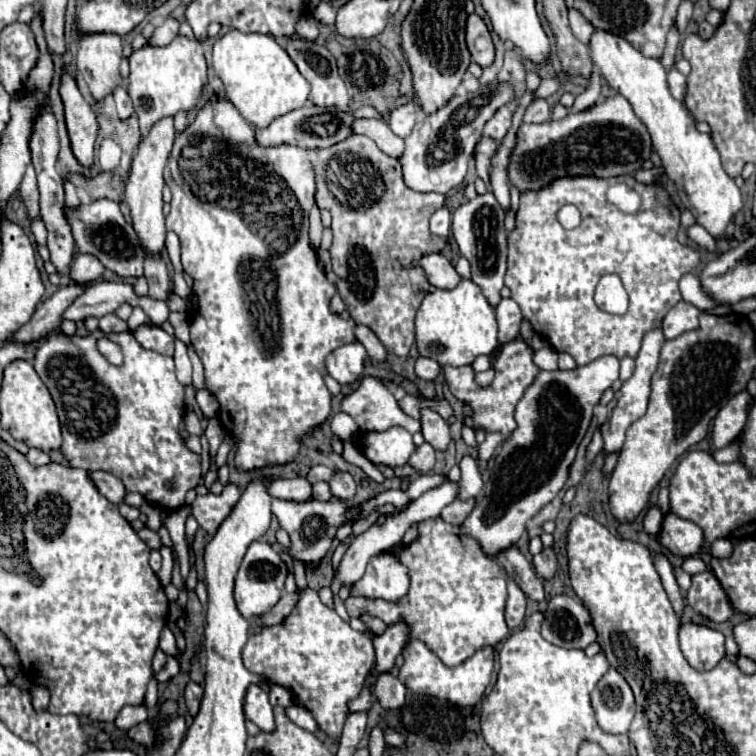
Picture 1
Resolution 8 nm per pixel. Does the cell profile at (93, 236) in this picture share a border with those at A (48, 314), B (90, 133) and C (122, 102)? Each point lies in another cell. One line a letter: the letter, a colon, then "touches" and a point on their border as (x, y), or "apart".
A: apart
B: apart
C: apart

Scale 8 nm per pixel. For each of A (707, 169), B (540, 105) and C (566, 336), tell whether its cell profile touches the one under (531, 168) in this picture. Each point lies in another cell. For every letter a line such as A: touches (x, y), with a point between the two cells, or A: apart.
A: touches (638, 118)
B: touches (536, 123)
C: touches (574, 177)

